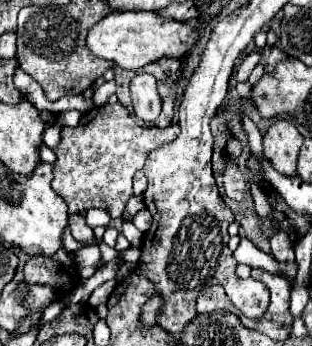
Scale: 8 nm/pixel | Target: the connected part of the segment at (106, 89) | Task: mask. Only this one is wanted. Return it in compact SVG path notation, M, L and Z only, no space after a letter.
M108 81L108 83L104 83L102 87L98 87L96 93L94 93L94 105L102 105L102 103L106 103L108 97L110 97L114 91L116 91L114 81Z

